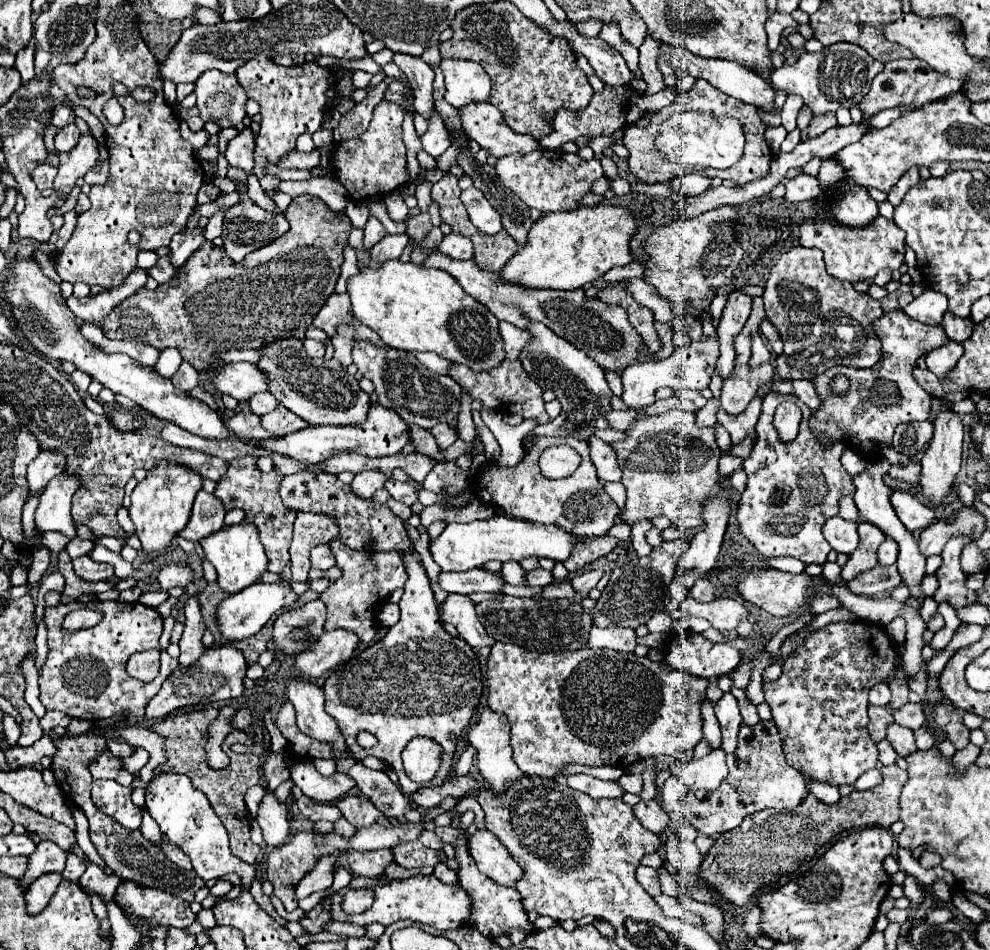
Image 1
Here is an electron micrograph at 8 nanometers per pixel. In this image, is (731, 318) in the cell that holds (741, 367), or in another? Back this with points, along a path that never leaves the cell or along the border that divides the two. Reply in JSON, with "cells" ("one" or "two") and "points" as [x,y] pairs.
{"cells":"two","points":[[723,378],[726,378],[733,371],[733,364],[737,357],[734,342],[744,328],[746,321],[750,318],[753,307],[752,298]]}

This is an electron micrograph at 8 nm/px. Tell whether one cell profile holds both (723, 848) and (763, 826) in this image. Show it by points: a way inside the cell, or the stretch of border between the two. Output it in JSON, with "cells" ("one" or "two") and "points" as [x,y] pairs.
{"cells":"one","points":[[749,851]]}

